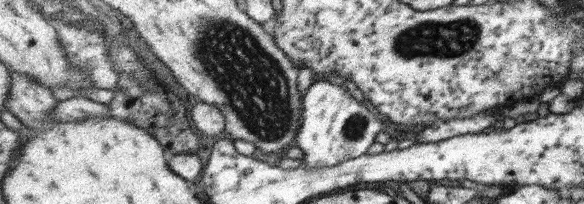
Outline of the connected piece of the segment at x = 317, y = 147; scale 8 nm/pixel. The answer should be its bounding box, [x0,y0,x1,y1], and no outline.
[296,81,386,168]

